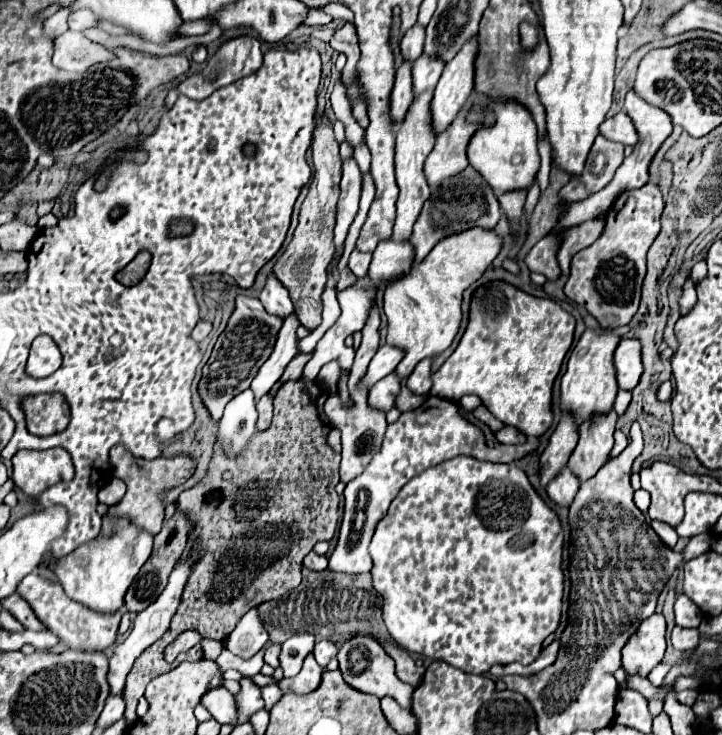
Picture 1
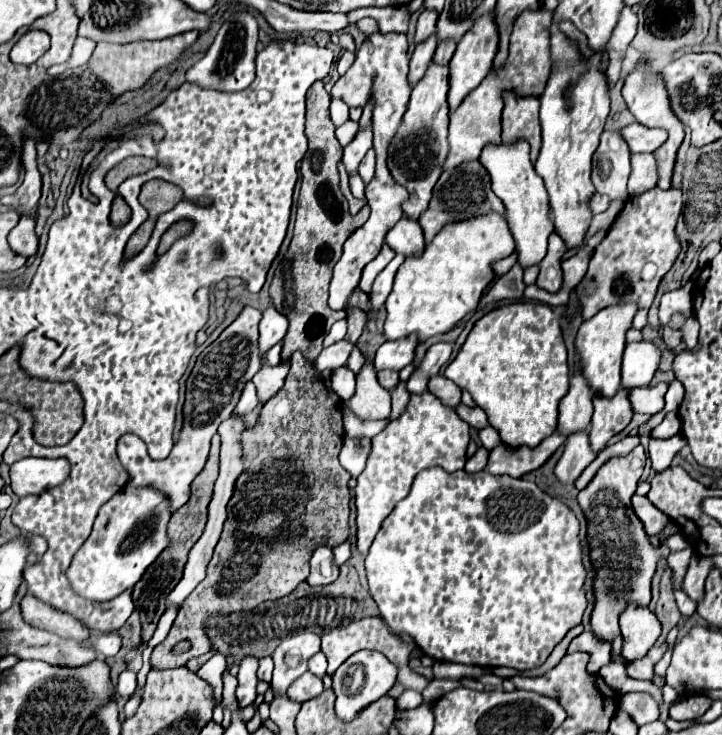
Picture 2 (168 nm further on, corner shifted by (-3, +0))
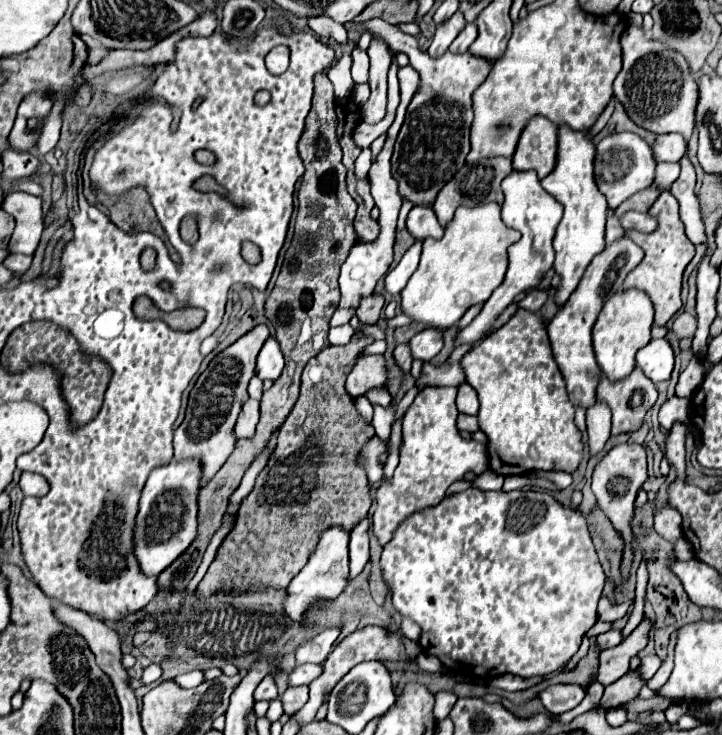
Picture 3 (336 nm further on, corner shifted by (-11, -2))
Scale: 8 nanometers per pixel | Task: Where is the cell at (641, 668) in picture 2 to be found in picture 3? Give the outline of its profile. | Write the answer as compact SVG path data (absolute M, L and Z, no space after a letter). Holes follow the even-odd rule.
M640 670L626 672L618 682L606 686L604 696L602 696L602 706L604 708L616 708L616 706L622 706L622 704L634 700L644 684L646 682L644 682Z

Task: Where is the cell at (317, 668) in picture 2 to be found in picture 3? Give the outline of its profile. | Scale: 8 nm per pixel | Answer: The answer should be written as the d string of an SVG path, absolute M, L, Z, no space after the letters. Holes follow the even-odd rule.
M304 664L304 666L296 666L294 672L288 678L290 686L300 686L300 684L310 684L312 680L316 680L322 674L322 664Z

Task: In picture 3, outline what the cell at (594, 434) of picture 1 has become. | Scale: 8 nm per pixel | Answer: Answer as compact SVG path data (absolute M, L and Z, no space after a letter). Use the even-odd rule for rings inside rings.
M634 368L634 372L620 382L602 380L598 384L598 400L612 412L610 436L638 430L646 412L654 406L656 396L658 392L654 384L640 372L640 368Z

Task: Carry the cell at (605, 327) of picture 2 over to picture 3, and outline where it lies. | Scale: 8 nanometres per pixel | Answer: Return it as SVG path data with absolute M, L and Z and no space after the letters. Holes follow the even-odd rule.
M640 290L618 292L604 304L592 328L592 344L594 344L596 362L608 380L612 382L624 380L634 370L634 354L638 352L640 346L646 346L650 342L652 320L654 320L652 302Z

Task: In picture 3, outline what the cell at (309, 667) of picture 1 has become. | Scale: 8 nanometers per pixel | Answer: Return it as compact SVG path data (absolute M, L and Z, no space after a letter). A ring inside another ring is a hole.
M290 686L282 696L284 712L292 716L296 710L300 710L300 706L306 704L306 700L308 700L308 686Z

